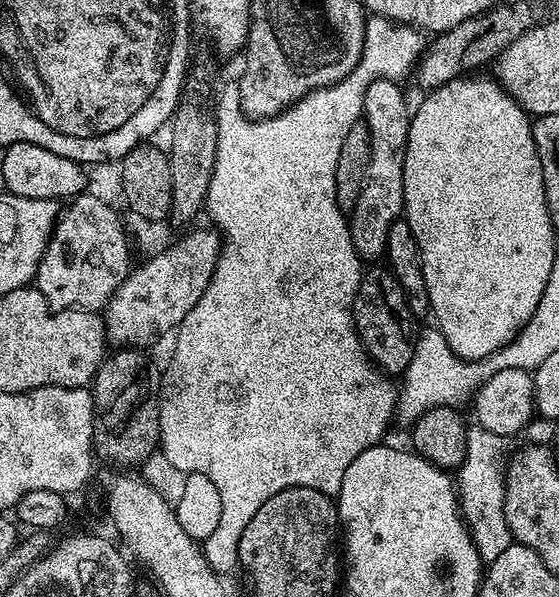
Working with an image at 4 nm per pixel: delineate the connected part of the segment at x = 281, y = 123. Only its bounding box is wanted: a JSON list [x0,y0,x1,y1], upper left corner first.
[159,16,427,576]

